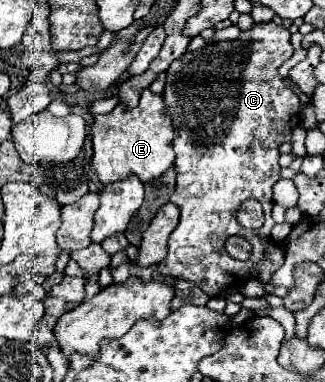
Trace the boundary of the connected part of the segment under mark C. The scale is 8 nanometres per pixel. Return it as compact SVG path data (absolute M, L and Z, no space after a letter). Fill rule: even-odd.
M270 21L270 23L256 23L252 29L240 31L240 37L234 39L234 41L220 41L220 43L206 45L206 47L202 47L202 49L198 49L198 51L184 53L184 55L178 57L178 59L170 65L170 69L168 69L166 87L164 87L164 101L166 101L166 107L168 107L168 115L170 115L170 119L172 119L172 125L174 125L176 133L182 131L182 129L190 129L190 135L184 135L184 133L182 133L182 135L176 135L176 139L174 139L174 151L176 151L174 167L176 167L176 173L178 173L178 175L176 175L176 189L174 189L174 193L170 195L170 201L180 207L180 223L178 223L178 227L172 231L172 235L170 235L170 239L168 239L168 255L166 255L166 259L158 265L158 271L160 271L162 275L166 275L166 277L192 281L192 283L196 283L196 285L198 285L206 295L210 295L210 297L216 297L224 287L234 285L234 281L238 281L238 279L244 279L244 277L246 277L246 279L256 279L256 277L258 277L258 271L256 271L254 265L264 257L266 245L262 245L262 239L270 239L270 231L272 231L272 227L274 227L274 219L270 217L270 211L272 211L272 205L274 205L274 203L272 203L272 185L280 179L280 175L278 175L278 173L280 173L278 147L280 147L284 141L288 141L288 139L292 137L292 129L298 125L298 119L300 119L300 115L298 115L300 101L298 101L298 97L294 95L294 91L286 87L284 79L278 75L278 67L280 67L286 59L290 59L292 53L294 53L294 47L292 47L292 43L290 43L290 31L288 31L286 27L276 25L274 21ZM246 199L256 199L256 201L260 201L262 207L264 207L264 217L266 217L266 221L264 221L264 225L262 225L262 239L260 239L260 231L244 229L244 227L236 221L236 209L238 209L238 207L242 205L242 201L246 201ZM232 235L242 235L242 237L252 245L252 255L250 255L248 261L232 259L232 257L226 253L224 243L226 243L226 239L232 237Z

